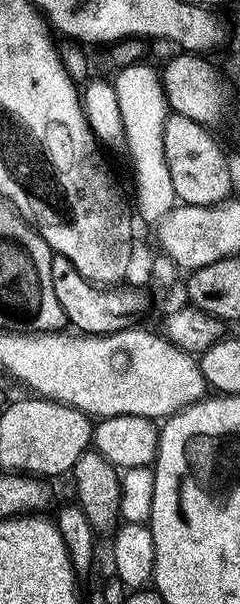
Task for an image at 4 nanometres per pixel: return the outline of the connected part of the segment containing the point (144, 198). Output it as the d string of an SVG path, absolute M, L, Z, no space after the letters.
M148 62L127 64L115 74L117 75L116 80L111 81L111 86L117 94L118 109L121 111L125 134L124 148L126 153L128 152L129 162L132 163L132 172L136 175L136 204L134 200L134 208L138 216L138 211L140 211L141 218L149 226L155 226L162 218L166 218L166 214L170 214L170 210L178 203L174 190L174 178L170 178L170 166L166 166L166 146L162 142L162 134L166 130L166 122L170 115L168 99L164 93L164 81L161 73L157 69L155 72Z

